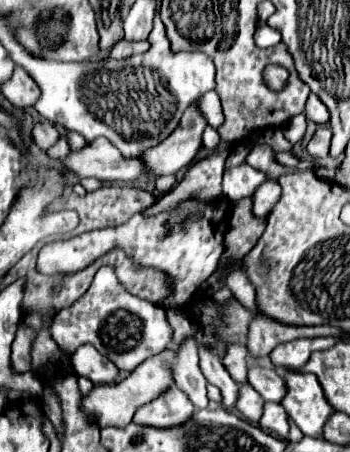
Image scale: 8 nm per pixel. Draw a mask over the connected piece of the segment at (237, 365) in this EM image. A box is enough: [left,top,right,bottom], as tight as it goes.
[223,342,247,384]

